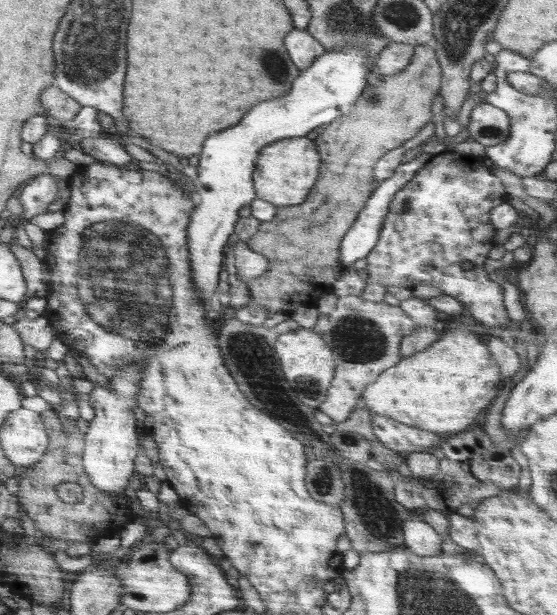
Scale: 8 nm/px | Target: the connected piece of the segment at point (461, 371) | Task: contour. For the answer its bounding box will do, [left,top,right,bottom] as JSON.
[361,324,504,435]

